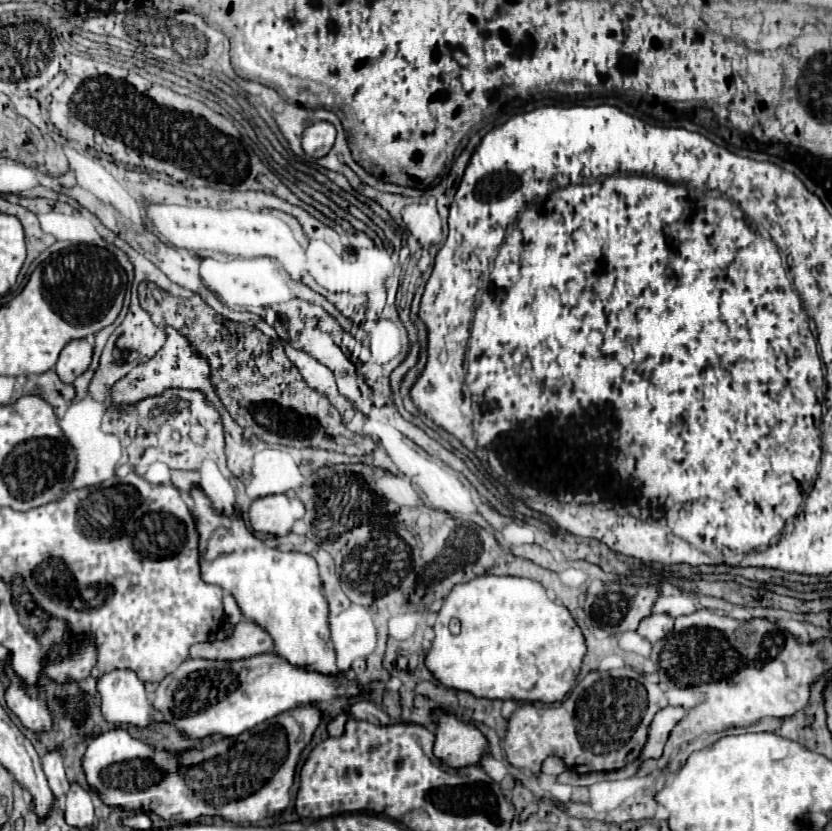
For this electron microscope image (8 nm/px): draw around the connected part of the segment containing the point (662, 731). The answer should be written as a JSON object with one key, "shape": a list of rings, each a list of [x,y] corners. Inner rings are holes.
{"shape":[[[667,706],[661,712],[655,714],[651,726],[649,726],[649,734],[647,734],[647,744],[641,752],[641,758],[659,758],[663,754],[663,746],[669,738],[669,732],[673,730],[673,726],[685,716],[685,710],[679,706]]]}

